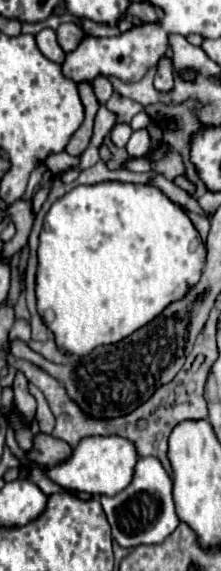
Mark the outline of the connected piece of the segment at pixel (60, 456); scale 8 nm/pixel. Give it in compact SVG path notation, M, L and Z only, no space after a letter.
M38 434L34 438L34 448L28 454L28 458L34 460L36 464L50 466L50 468L62 464L70 456L72 456L72 446L68 446L64 440L58 440L48 434Z

